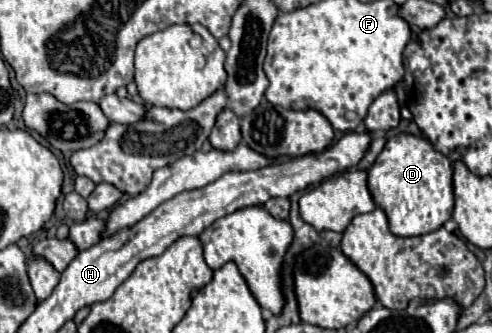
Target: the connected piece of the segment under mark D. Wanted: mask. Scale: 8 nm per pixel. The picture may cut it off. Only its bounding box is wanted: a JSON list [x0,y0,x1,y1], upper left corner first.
[367,134,453,236]

